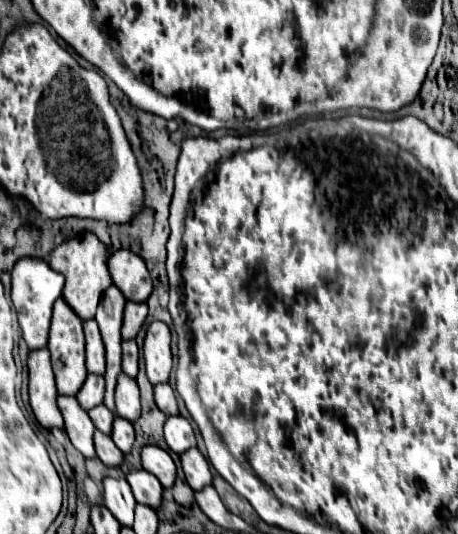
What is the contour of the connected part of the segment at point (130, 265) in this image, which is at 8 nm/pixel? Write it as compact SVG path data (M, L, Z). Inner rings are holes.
M115 251L109 257L109 271L113 283L123 291L129 301L145 301L151 295L153 283L145 261L131 251Z

